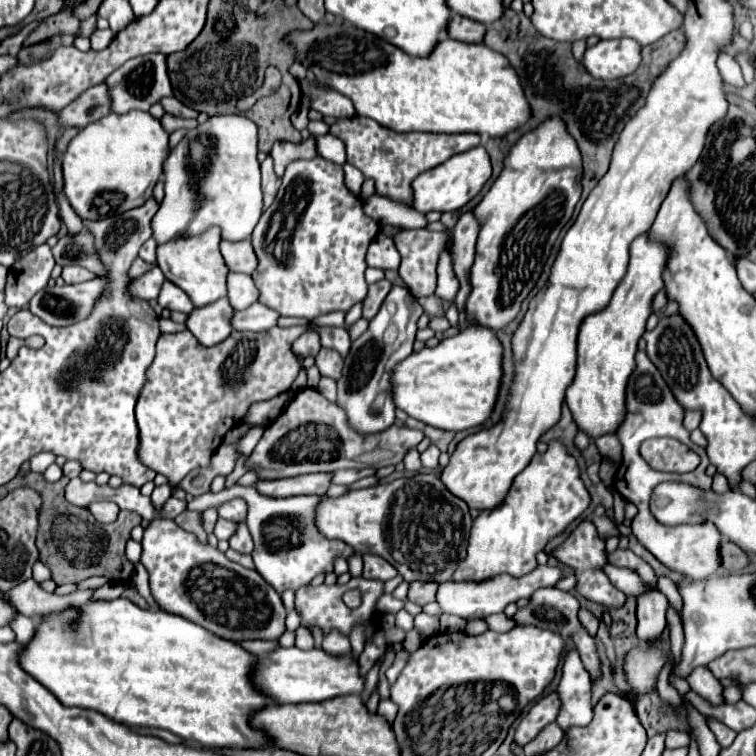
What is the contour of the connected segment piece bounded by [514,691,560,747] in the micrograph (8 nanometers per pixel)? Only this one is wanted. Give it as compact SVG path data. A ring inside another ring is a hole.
M556 691L548 693L546 697L542 697L538 703L532 705L532 709L528 711L528 715L520 721L520 725L516 727L516 735L514 735L514 743L524 747L526 743L530 743L532 739L536 739L536 735L548 725L556 720L560 709L560 701Z

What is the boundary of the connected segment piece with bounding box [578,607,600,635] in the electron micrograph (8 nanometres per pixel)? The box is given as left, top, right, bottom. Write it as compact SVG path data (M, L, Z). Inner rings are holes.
M582 607L582 609L580 609L580 613L578 613L578 619L580 619L580 623L588 629L588 633L590 633L590 635L596 635L596 631L598 631L598 625L600 625L600 623L598 623L598 619L596 619L588 609L584 609L584 607Z

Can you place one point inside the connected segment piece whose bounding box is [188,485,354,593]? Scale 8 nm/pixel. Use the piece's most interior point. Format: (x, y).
(289, 551)

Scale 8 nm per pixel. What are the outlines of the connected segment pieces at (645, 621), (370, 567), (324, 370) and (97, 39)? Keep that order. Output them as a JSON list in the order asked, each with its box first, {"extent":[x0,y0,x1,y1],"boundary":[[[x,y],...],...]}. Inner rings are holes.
[{"extent":[636,591,668,643],"boundary":[[[648,591],[636,599],[638,603],[638,637],[646,643],[654,643],[666,627],[668,599],[660,591]]]},{"extent":[362,555,398,581],"boundary":[[[364,555],[364,571],[362,577],[366,579],[378,579],[378,581],[388,581],[396,577],[398,571],[382,557],[378,555]]]},{"extent":[316,349,344,379],"boundary":[[[320,349],[318,355],[316,355],[316,367],[320,369],[322,375],[332,377],[332,379],[340,379],[340,375],[342,375],[342,367],[344,367],[344,361],[342,361],[342,357],[340,357],[336,351]]]},{"extent":[90,29,114,51],"boundary":[[[106,29],[106,31],[94,31],[94,35],[90,37],[90,41],[92,41],[92,49],[96,49],[96,51],[104,49],[104,47],[110,45],[112,39],[114,39],[114,33],[112,33],[110,29]]]}]

